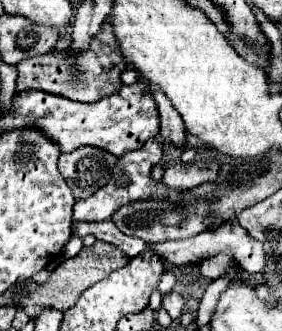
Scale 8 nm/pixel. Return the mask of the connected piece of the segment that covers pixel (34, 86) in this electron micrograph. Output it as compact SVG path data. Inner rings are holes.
M104 24L106 28L100 28L100 32L92 38L88 50L70 54L68 50L52 50L44 56L34 56L20 60L16 64L18 68L18 80L16 80L16 90L42 90L48 94L64 96L68 100L76 102L98 102L106 96L112 96L122 88L120 74L128 68L124 56L120 54L118 40L112 32L110 24Z

